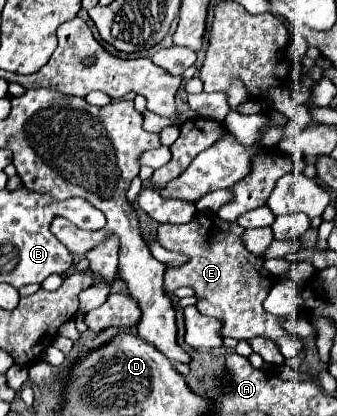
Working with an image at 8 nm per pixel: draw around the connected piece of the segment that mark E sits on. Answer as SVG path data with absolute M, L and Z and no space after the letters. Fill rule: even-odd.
M197 213L190 223L184 223L184 225L172 225L172 223L160 223L158 225L158 241L162 243L164 249L168 251L176 251L184 257L188 257L186 263L182 265L176 265L176 267L166 267L166 273L164 273L164 291L166 293L174 293L176 289L180 287L192 287L196 291L196 297L198 297L198 311L202 315L208 315L208 317L216 317L222 321L222 327L220 327L220 335L222 337L234 337L234 339L254 339L254 337L268 337L272 339L280 353L284 357L296 357L300 355L300 351L304 349L304 343L300 337L292 337L286 329L284 329L284 317L276 317L272 313L268 313L262 303L264 303L264 297L266 293L276 285L276 277L274 275L262 275L262 267L264 267L264 259L262 257L256 257L252 255L246 247L244 247L244 241L242 241L242 235L244 235L244 227L240 227L236 221L228 225L228 229L224 227L216 227L210 220L208 225L201 225L199 222L199 215L208 215L204 213Z

